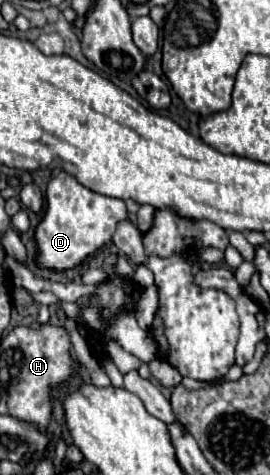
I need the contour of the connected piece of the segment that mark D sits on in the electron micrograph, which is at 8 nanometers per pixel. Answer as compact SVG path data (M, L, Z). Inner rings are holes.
M59 173L47 185L47 209L41 223L35 227L37 255L35 263L47 271L69 271L85 261L91 253L111 241L117 223L127 219L127 209L121 199L99 195L75 181L67 173Z

